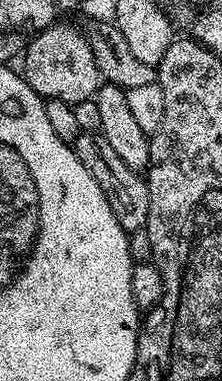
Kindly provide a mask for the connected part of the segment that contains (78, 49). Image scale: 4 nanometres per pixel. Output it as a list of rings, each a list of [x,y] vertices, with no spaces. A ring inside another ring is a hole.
[[[57,20],[33,38],[36,39],[27,43],[22,54],[22,76],[36,94],[45,100],[62,100],[73,104],[95,99],[102,79],[88,43],[88,35],[83,29],[80,31],[78,27],[71,26],[68,20]]]

